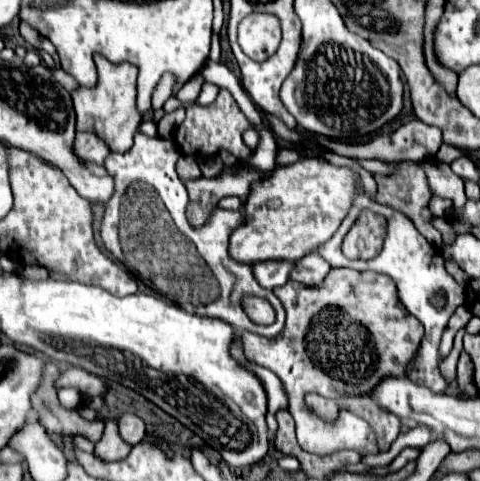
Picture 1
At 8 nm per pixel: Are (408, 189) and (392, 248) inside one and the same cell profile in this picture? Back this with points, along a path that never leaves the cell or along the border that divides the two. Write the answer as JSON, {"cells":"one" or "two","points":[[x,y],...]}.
{"cells":"two","points":[[375,200],[381,205],[386,205],[408,215],[409,219],[413,220],[415,227],[421,232],[421,235],[433,245],[441,248]]}

